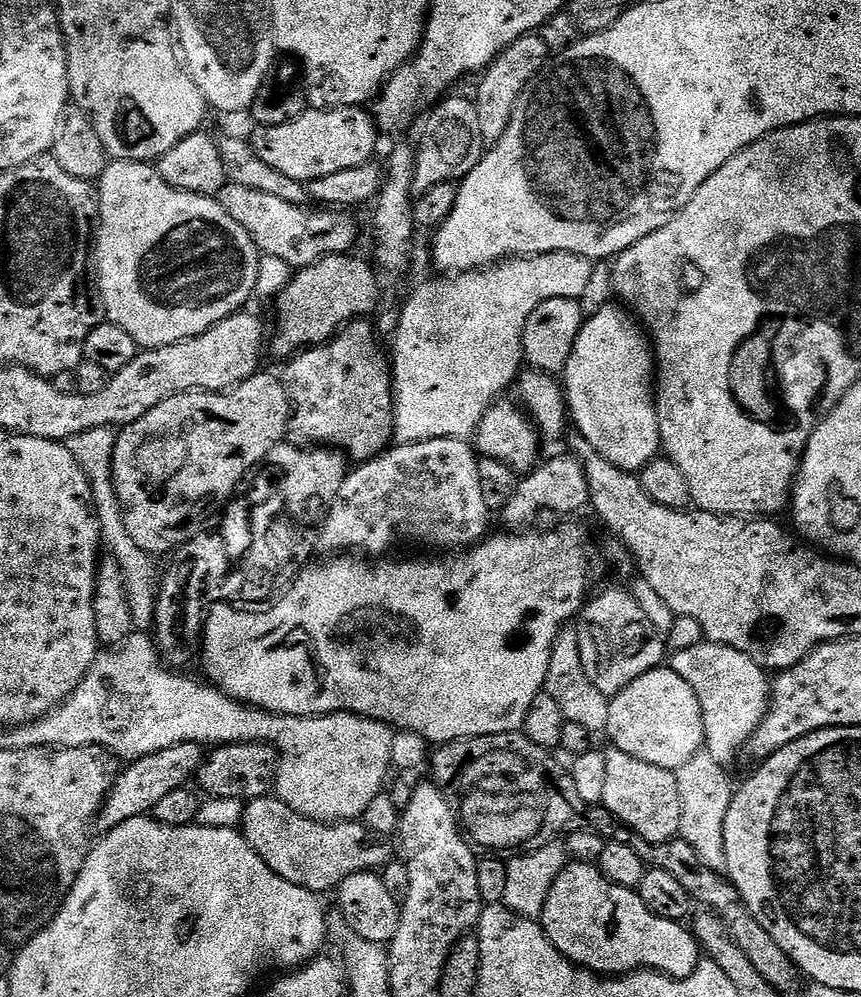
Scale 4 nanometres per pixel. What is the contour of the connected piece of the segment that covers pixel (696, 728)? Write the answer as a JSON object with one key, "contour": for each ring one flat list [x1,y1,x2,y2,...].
{"contour":[[671,666,651,668,611,697,607,731,619,751,673,770,683,769,706,744,698,694]]}

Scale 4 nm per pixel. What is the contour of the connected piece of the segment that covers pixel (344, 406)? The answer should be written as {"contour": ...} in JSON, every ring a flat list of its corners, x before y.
{"contour":[[368,318,351,321,331,339,309,346,297,356,286,375,294,405,290,421,294,432,304,440,317,440,314,442,320,446,339,446,356,462,379,456,393,443,394,372]]}

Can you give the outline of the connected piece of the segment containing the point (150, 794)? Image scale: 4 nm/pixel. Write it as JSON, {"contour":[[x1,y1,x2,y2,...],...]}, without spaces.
{"contour":[[180,744,170,746,168,749,158,750,156,753,152,753,146,757,138,757,138,759,131,761,127,765,128,768,123,769,122,774,117,775,116,783,112,785,112,791,108,793,108,799,104,801,104,807,102,809,102,820,105,820,105,825,115,826,126,822,130,818,135,816,148,816,151,813,152,808,158,805,158,802,162,801,162,798,185,787,189,783,191,776,192,779,199,773,200,767,204,765,206,759,206,752,199,744]]}

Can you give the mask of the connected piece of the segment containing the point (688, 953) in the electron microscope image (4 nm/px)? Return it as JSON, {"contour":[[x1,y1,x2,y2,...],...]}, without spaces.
{"contour":[[572,862,562,869,542,913,542,927,554,947,573,964,597,974,648,969,685,980,702,963,702,949,684,926,651,912,639,891,609,880,592,862]]}

